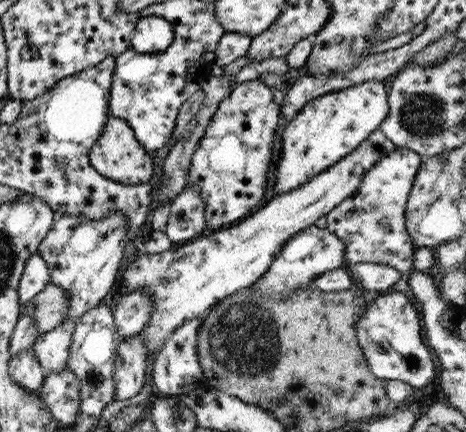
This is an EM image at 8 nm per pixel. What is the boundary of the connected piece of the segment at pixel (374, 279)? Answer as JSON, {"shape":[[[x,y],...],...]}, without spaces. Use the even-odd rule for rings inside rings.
{"shape":[[[350,264],[349,272],[357,286],[373,292],[386,290],[401,279],[401,272],[387,265]]]}

